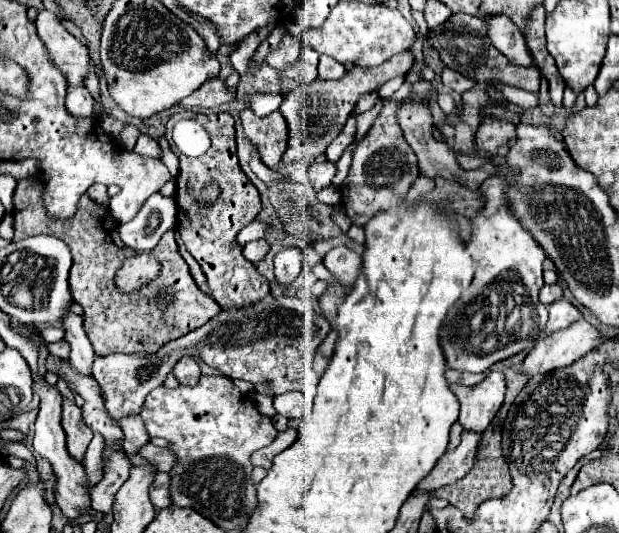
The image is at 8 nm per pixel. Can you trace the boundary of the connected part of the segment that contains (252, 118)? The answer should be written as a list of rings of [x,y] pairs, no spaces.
[[[249,108],[241,112],[245,136],[259,148],[261,160],[275,170],[275,166],[281,162],[283,152],[287,150],[287,140],[289,140],[289,130],[287,122],[281,116],[281,112],[273,112],[265,118],[255,116]]]

